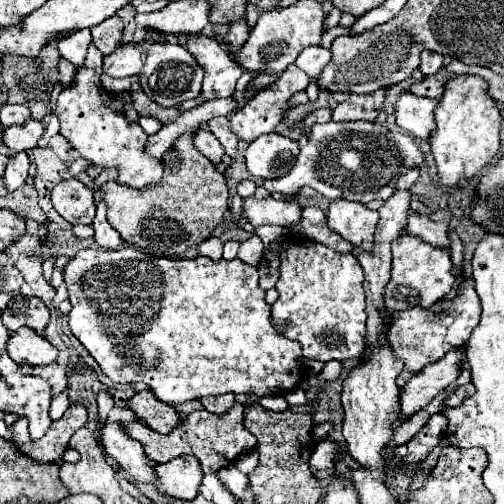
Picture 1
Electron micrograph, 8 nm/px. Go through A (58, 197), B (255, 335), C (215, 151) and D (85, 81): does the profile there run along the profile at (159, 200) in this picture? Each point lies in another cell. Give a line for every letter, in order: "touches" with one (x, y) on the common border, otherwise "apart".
A: touches (105, 182)
B: touches (148, 253)
C: touches (200, 151)
D: touches (144, 187)

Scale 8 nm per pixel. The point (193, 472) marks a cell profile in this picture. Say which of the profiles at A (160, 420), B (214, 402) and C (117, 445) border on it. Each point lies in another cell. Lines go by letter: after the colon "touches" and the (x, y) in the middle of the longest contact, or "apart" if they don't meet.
A: apart
B: apart
C: touches (156, 475)

